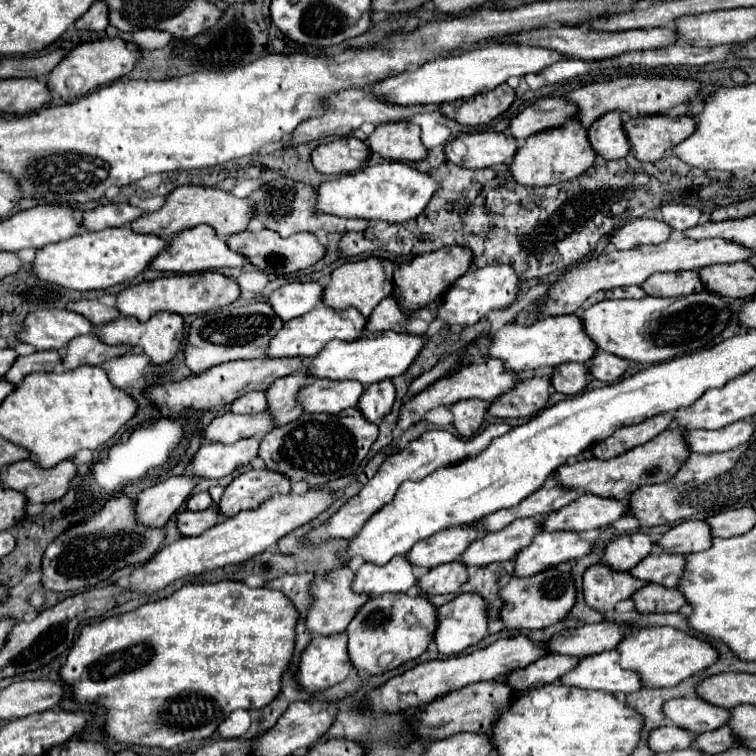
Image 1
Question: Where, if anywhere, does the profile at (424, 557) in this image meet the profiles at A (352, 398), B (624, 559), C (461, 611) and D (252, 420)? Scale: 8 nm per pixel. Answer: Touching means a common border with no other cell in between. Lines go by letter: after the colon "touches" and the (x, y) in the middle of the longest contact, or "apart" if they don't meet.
A: apart
B: apart
C: apart
D: apart

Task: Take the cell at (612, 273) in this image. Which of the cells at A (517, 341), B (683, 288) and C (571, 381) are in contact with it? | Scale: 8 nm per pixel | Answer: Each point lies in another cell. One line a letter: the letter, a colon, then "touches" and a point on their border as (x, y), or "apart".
A: touches (557, 314)
B: touches (670, 271)
C: apart

